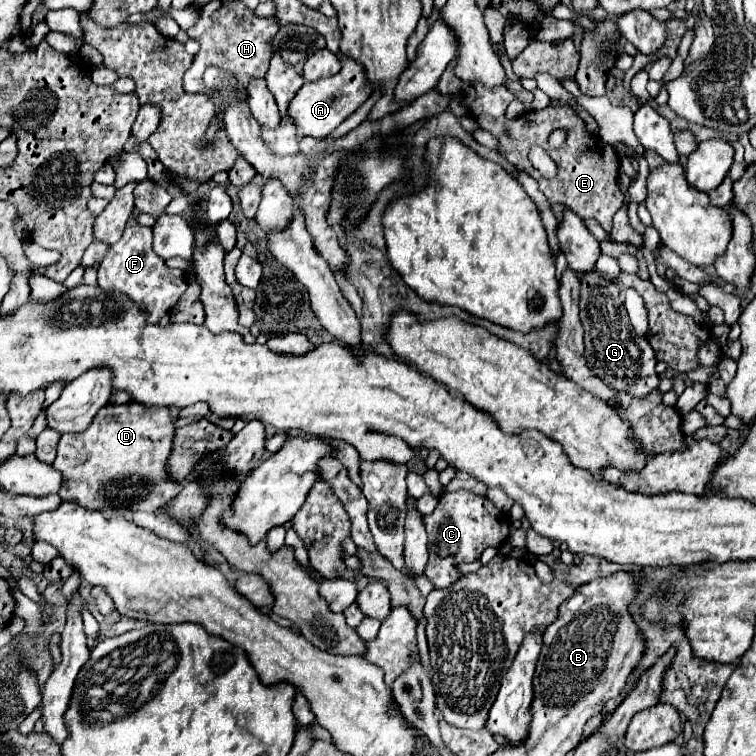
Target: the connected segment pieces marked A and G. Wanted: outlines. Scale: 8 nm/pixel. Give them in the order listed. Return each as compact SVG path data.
M347 58L343 62L343 68L339 70L339 74L335 74L331 78L315 80L315 82L305 82L289 104L289 116L295 120L295 124L303 136L325 138L371 96L371 90L373 88L367 80L363 66L359 66L353 58Z
M589 270L579 276L581 294L581 324L585 328L585 356L591 356L593 372L611 388L627 390L635 396L645 396L659 386L659 376L655 372L655 352L651 350L647 338L639 336L629 324L625 300L611 278L599 270Z

